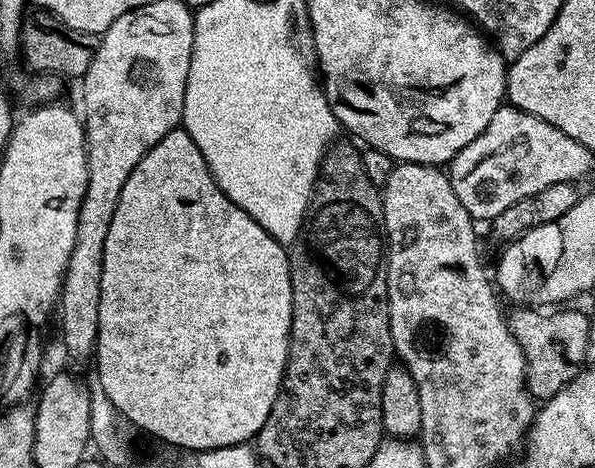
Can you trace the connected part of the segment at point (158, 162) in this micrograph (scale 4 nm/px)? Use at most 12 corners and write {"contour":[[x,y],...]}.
{"contour":[[171,129],[110,219],[94,350],[125,422],[251,442],[285,246]]}

